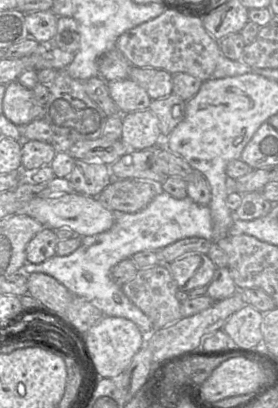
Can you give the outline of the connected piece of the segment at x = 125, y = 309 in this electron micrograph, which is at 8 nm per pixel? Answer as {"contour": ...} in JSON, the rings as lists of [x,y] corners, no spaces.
{"contour":[[[163,191],[158,194],[145,208],[135,213],[114,212],[114,224],[107,231],[82,237],[82,244],[71,254],[66,256],[54,255],[42,263],[26,262],[22,267],[25,274],[45,273],[62,283],[74,296],[79,296],[92,302],[104,315],[124,317],[135,324],[147,335],[151,333],[153,323],[149,317],[133,304],[124,294],[120,285],[111,278],[111,269],[120,261],[131,258],[134,254],[145,250],[160,250],[178,240],[189,237],[200,237],[213,240],[213,225],[209,205],[200,205],[191,198],[176,199]]]}

